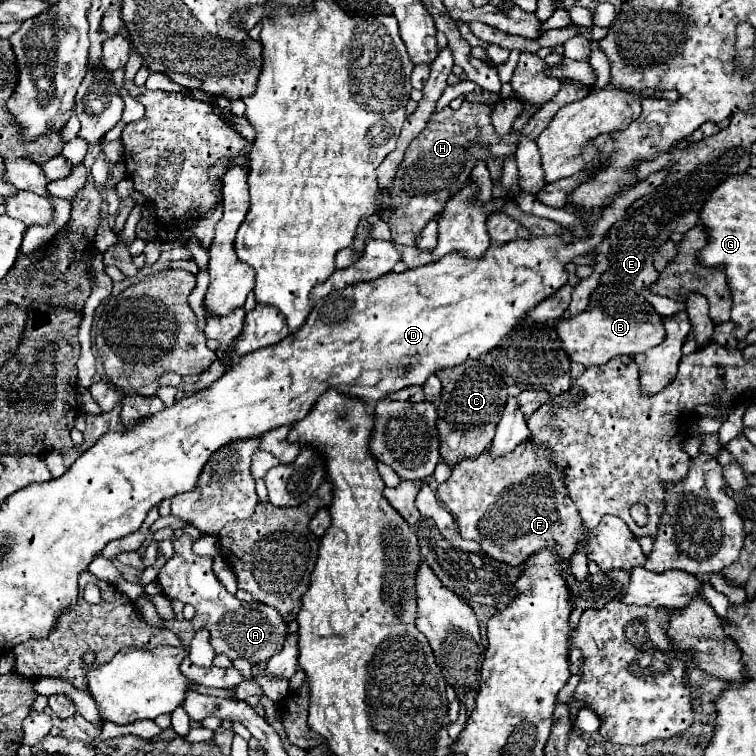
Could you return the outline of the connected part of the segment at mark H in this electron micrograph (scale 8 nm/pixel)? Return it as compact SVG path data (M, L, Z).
M565 82L561 84L561 90L541 106L541 110L527 122L527 126L521 132L509 132L507 136L499 136L491 124L491 112L493 106L487 104L471 104L463 102L459 110L453 108L443 108L439 112L433 112L425 130L409 144L405 152L405 160L401 162L395 184L391 192L383 194L383 202L391 202L395 206L395 212L383 212L383 220L391 228L391 236L397 244L403 246L415 246L421 230L427 226L427 222L439 218L445 210L445 202L461 190L461 186L469 180L471 170L477 166L479 160L487 162L487 158L495 158L501 164L505 158L513 156L519 144L519 136L527 136L533 142L537 136L549 126L557 110L569 102L581 100L589 94L589 88L583 86L581 82Z

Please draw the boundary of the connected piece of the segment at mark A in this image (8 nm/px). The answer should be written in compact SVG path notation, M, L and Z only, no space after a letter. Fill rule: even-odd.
M187 534L173 540L173 556L161 568L157 584L163 588L163 594L167 598L191 604L195 608L195 618L191 624L195 630L207 628L211 632L211 644L217 654L225 654L231 660L245 658L249 664L265 664L283 648L287 628L277 610L261 602L247 604L229 594L213 574L211 558L195 554L193 540Z

